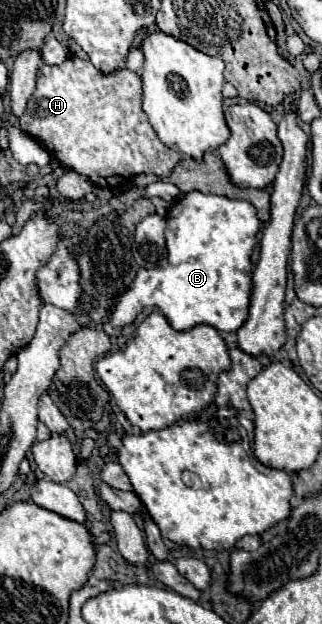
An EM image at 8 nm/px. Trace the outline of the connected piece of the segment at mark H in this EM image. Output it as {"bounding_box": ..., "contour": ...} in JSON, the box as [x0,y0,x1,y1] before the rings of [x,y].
{"bounding_box":[26,56,180,188],"contour":[[[76,56],[60,66],[42,64],[36,90],[26,106],[26,132],[48,146],[64,168],[90,178],[98,188],[116,188],[136,174],[168,178],[180,162],[180,154],[158,140],[138,108],[140,90],[140,76],[130,70],[102,74],[90,60]]]}

